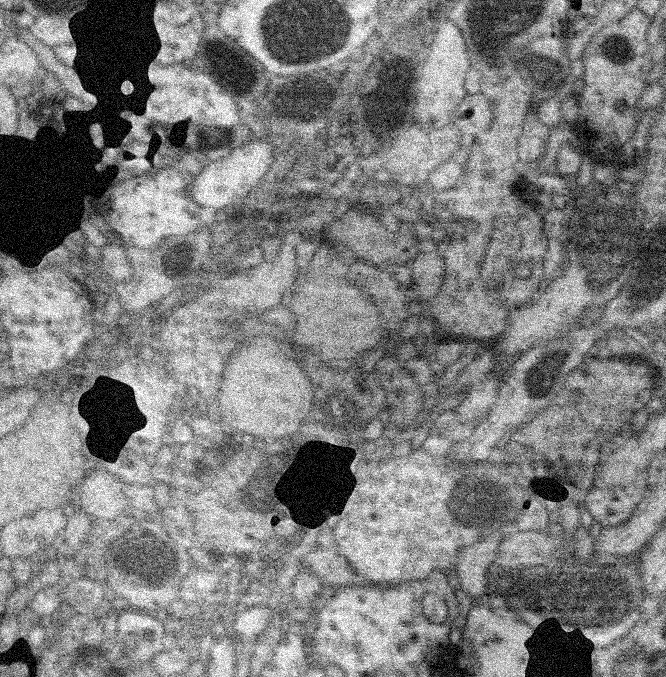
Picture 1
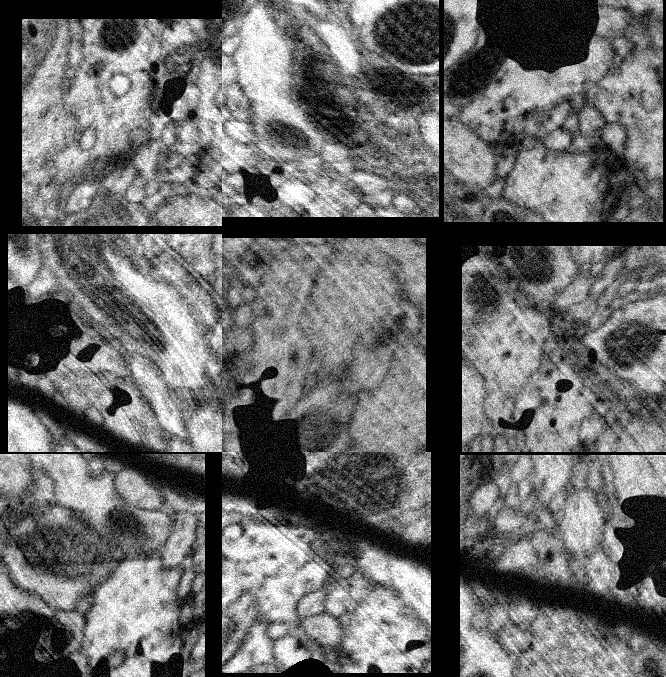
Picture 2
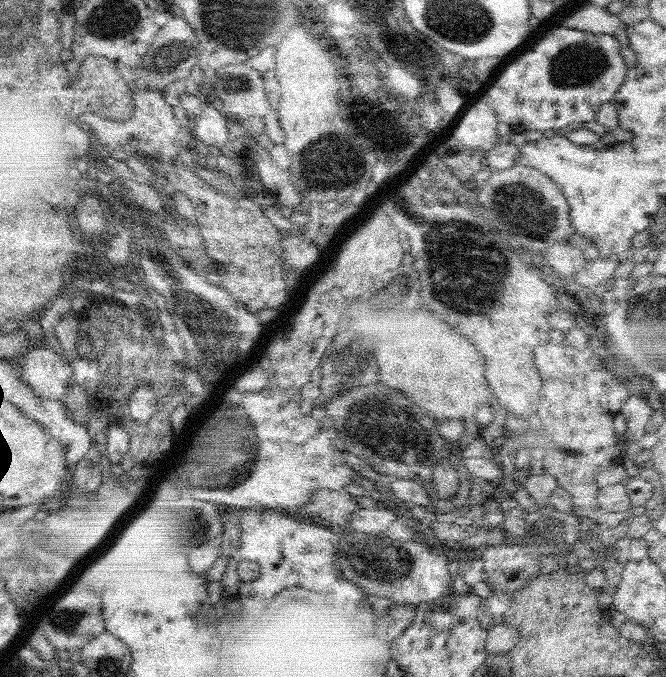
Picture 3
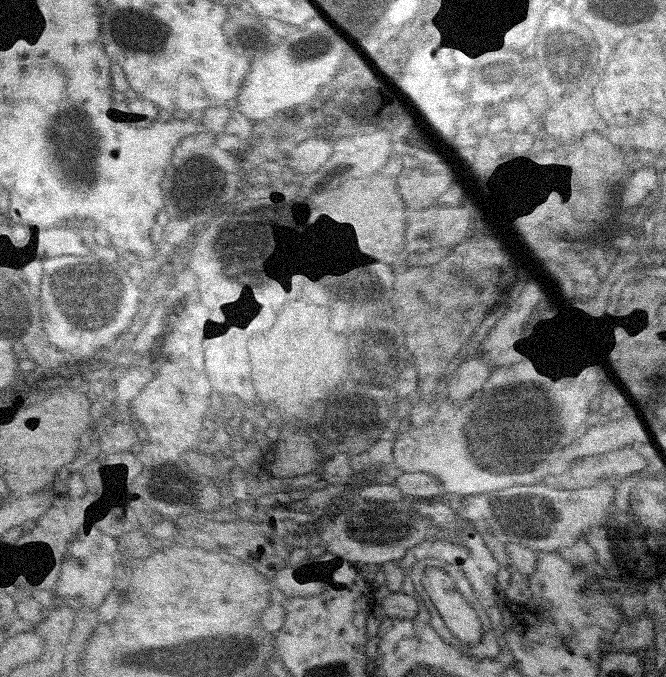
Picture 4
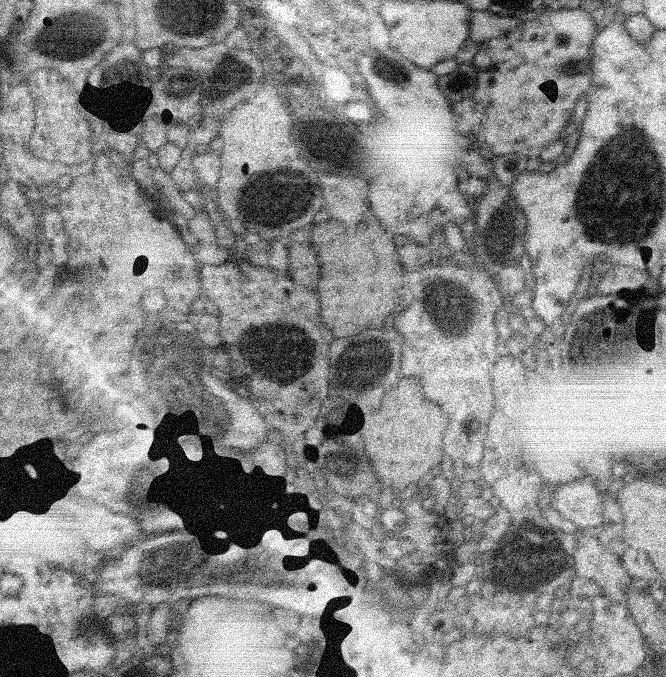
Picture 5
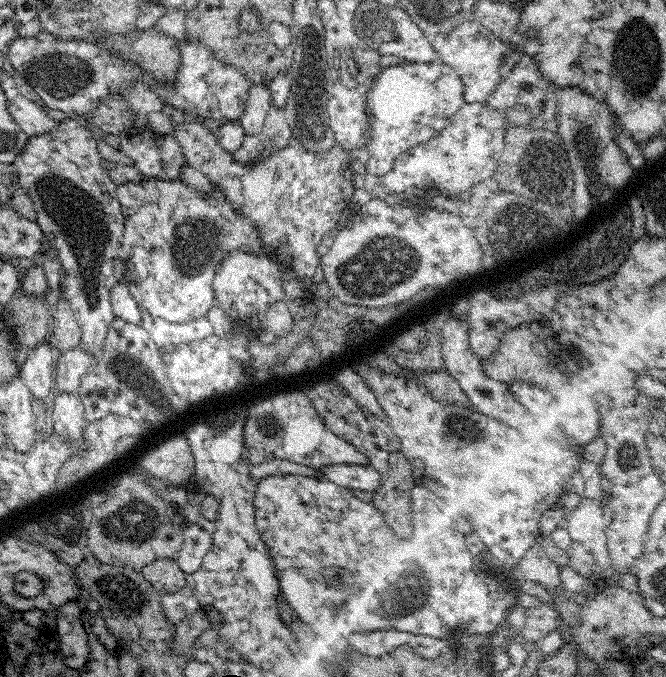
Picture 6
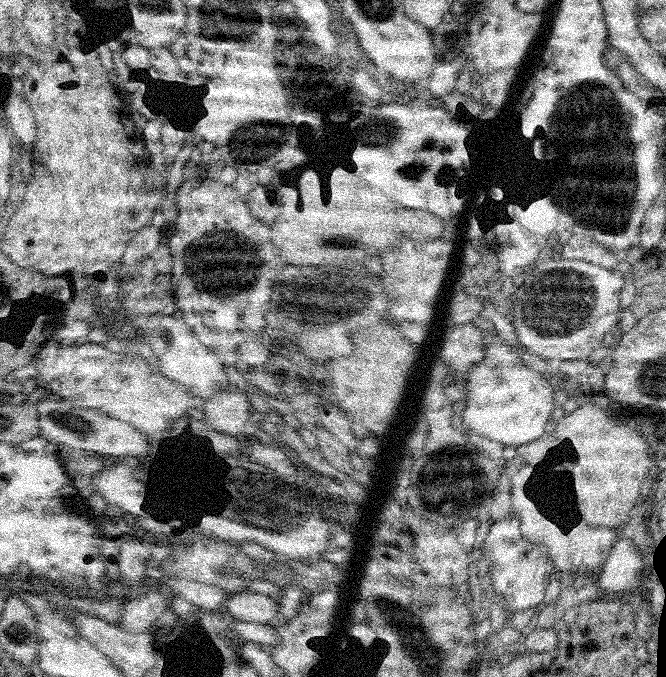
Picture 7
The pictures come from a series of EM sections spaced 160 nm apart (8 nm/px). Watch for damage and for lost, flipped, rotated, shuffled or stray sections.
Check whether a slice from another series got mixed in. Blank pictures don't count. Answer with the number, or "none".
6

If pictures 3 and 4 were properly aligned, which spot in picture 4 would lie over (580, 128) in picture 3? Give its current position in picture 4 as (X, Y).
(137, 103)

